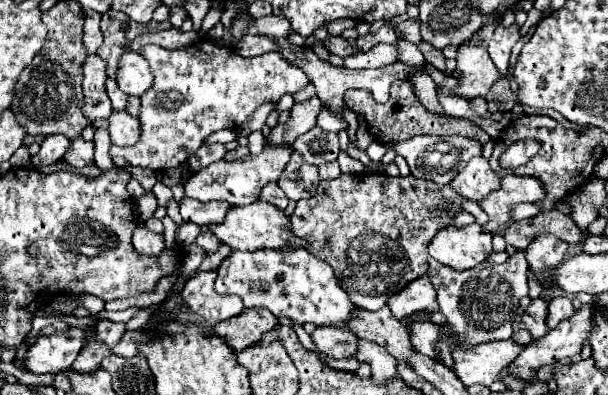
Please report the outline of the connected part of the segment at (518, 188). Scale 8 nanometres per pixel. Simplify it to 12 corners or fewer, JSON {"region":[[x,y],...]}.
{"region":[[507,175],[479,201],[483,231],[501,231],[509,209],[545,197],[535,177]]}

